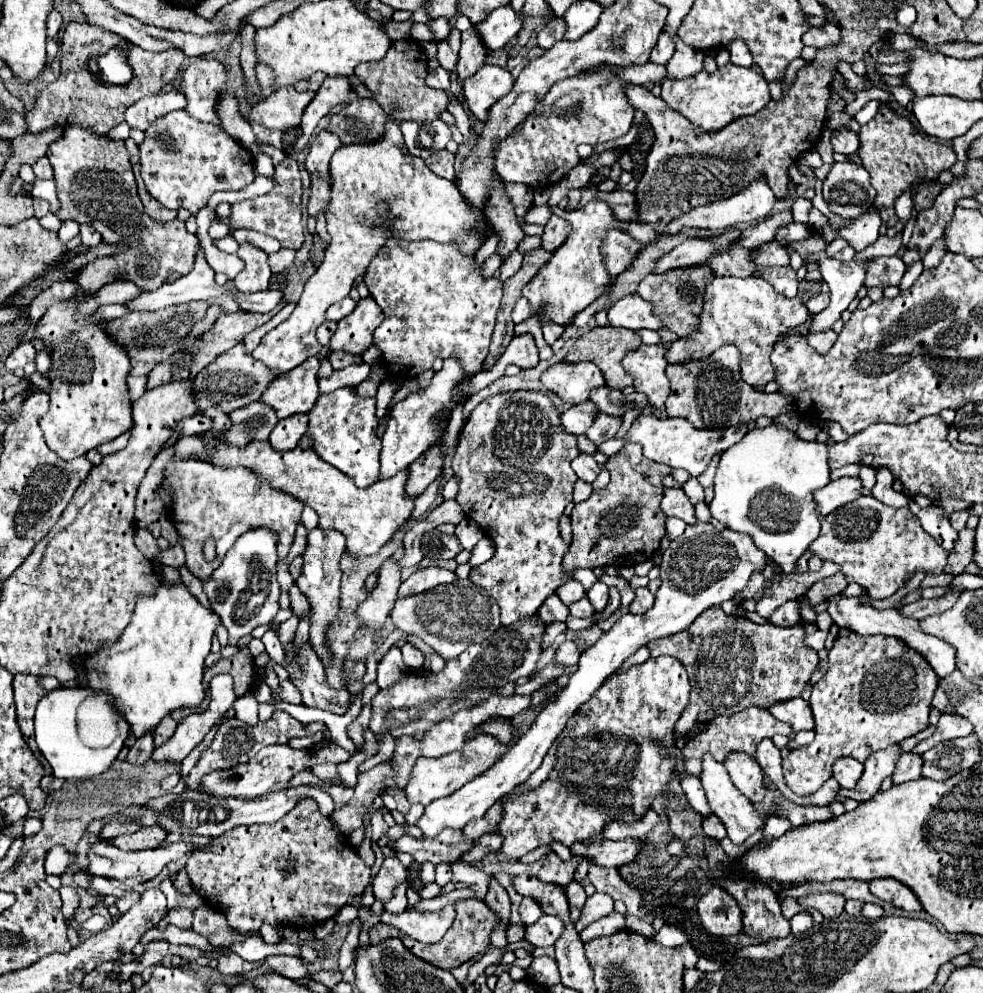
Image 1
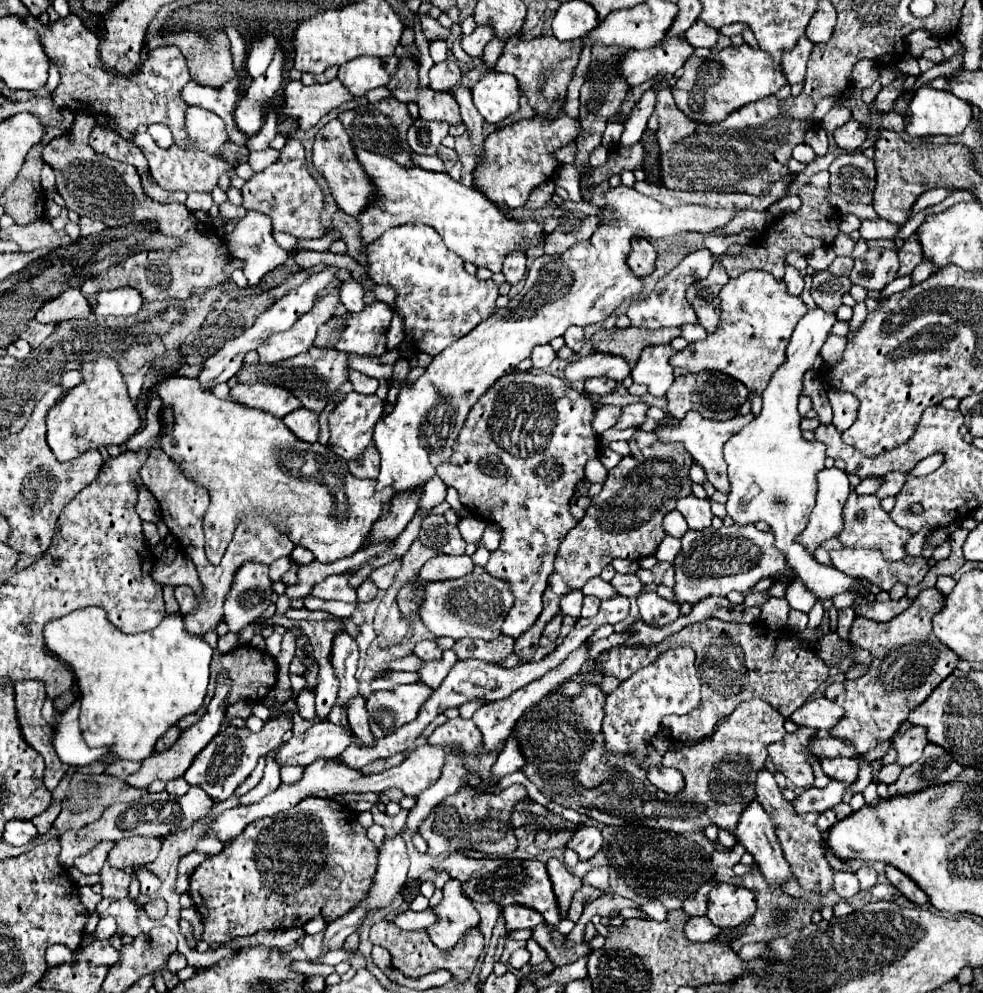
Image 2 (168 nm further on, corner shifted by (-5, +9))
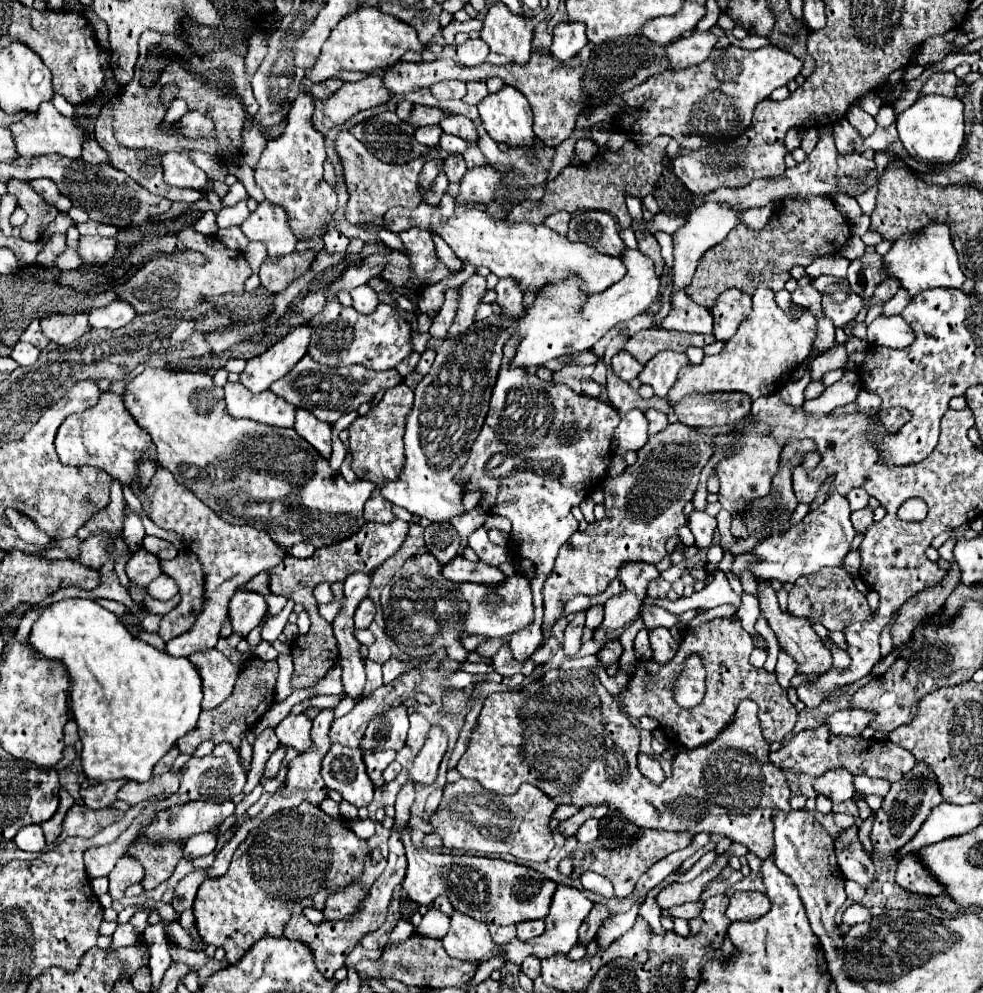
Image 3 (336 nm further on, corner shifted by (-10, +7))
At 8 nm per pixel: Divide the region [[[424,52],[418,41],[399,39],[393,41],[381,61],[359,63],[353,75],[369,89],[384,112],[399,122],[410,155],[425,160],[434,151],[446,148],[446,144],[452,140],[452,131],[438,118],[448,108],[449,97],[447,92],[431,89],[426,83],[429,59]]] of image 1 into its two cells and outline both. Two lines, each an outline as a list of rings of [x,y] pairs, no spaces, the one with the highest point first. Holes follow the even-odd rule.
[[[399,39],[393,41],[386,56],[377,62],[359,63],[353,75],[373,94],[373,99],[384,112],[397,122],[433,121],[448,108],[447,92],[431,89],[426,83],[428,74],[428,55],[418,41]]]
[[[434,118],[433,121],[402,120],[399,124],[405,145],[413,157],[425,160],[427,157],[430,157],[434,151],[440,151],[446,148],[446,144],[452,140],[451,127],[439,118]]]

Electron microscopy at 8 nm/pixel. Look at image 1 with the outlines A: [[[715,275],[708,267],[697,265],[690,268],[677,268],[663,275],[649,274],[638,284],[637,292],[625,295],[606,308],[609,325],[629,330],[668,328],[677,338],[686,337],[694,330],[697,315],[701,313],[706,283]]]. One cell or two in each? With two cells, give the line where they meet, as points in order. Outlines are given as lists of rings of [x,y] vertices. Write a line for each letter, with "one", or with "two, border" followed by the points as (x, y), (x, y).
A: two, border (636, 294), (639, 294), (651, 306), (652, 312), (662, 322), (664, 327)

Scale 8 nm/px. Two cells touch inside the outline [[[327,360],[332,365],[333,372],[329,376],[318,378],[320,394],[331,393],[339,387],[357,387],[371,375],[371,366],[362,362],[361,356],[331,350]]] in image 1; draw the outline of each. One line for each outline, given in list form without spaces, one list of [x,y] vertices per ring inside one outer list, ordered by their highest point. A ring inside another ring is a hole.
[[[331,350],[327,358],[333,370],[348,367],[348,365],[363,363],[361,356],[354,356],[352,353],[341,352],[341,350]]]
[[[363,362],[333,370],[331,375],[319,377],[317,385],[320,394],[327,394],[335,391],[335,389],[339,389],[339,387],[357,387],[357,385],[365,381],[369,375],[371,375],[371,366]]]

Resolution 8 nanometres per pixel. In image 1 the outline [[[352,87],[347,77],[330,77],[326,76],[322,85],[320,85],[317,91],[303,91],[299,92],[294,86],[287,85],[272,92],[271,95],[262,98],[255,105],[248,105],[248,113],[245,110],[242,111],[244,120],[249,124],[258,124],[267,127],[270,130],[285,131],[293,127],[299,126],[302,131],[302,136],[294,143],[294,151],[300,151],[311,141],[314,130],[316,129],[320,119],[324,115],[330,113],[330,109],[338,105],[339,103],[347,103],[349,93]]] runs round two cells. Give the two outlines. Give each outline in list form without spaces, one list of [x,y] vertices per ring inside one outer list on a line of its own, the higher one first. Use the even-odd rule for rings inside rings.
[[[326,76],[322,85],[315,91],[315,97],[306,106],[301,117],[299,129],[302,136],[294,143],[294,151],[300,151],[311,141],[320,119],[330,113],[330,109],[339,103],[347,103],[352,87],[347,77]]]
[[[287,85],[262,98],[255,105],[248,105],[248,113],[242,111],[244,120],[270,130],[285,131],[301,125],[301,117],[306,106],[314,99],[315,92],[299,92],[294,86]]]

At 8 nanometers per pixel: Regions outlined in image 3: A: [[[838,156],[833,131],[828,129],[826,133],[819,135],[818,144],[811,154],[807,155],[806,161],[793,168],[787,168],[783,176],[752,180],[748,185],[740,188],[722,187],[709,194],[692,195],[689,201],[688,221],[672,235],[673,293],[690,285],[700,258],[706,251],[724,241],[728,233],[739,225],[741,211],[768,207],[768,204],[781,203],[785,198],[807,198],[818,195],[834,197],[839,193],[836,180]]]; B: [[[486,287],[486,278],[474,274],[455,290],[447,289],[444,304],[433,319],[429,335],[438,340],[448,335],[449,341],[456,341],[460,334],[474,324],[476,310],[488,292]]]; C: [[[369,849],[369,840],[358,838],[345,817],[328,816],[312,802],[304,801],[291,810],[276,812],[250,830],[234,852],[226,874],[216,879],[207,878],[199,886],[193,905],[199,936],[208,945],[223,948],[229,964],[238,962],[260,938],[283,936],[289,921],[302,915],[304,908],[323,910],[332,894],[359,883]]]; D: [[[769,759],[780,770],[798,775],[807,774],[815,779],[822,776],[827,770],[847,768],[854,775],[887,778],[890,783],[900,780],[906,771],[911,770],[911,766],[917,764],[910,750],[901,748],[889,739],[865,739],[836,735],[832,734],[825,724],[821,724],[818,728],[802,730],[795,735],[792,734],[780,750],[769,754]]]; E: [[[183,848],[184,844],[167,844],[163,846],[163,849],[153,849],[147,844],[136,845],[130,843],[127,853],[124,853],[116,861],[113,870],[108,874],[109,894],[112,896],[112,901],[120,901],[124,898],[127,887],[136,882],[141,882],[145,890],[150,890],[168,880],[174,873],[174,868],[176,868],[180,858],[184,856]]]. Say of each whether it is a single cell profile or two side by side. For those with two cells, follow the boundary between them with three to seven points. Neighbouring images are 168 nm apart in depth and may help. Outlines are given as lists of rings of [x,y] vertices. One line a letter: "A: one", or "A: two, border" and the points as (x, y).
A: two, border (689, 211), (699, 208), (708, 201), (725, 204), (740, 211)
B: two, border (456, 289), (458, 296), (457, 308), (447, 334)
C: one
D: one
E: two, border (126, 853), (132, 855), (143, 867), (144, 874), (141, 881)

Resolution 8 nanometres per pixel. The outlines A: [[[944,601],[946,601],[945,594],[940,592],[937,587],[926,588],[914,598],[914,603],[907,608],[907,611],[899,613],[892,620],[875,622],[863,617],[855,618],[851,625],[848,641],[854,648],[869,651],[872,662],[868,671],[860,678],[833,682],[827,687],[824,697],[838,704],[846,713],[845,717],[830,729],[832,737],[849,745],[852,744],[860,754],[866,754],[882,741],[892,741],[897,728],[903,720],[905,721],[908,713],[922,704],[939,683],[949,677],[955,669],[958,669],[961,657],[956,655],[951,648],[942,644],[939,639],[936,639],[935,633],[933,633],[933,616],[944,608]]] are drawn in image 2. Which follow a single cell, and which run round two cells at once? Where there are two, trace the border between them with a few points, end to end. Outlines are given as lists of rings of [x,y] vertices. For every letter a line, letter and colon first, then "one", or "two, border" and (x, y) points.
A: one

